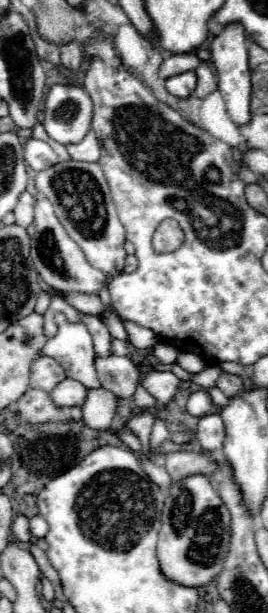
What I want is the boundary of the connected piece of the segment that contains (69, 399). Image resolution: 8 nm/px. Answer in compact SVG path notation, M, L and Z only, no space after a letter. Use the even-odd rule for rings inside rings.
M64 379L54 387L50 395L58 407L82 407L86 401L86 391L88 389L82 383L76 383L74 379Z

